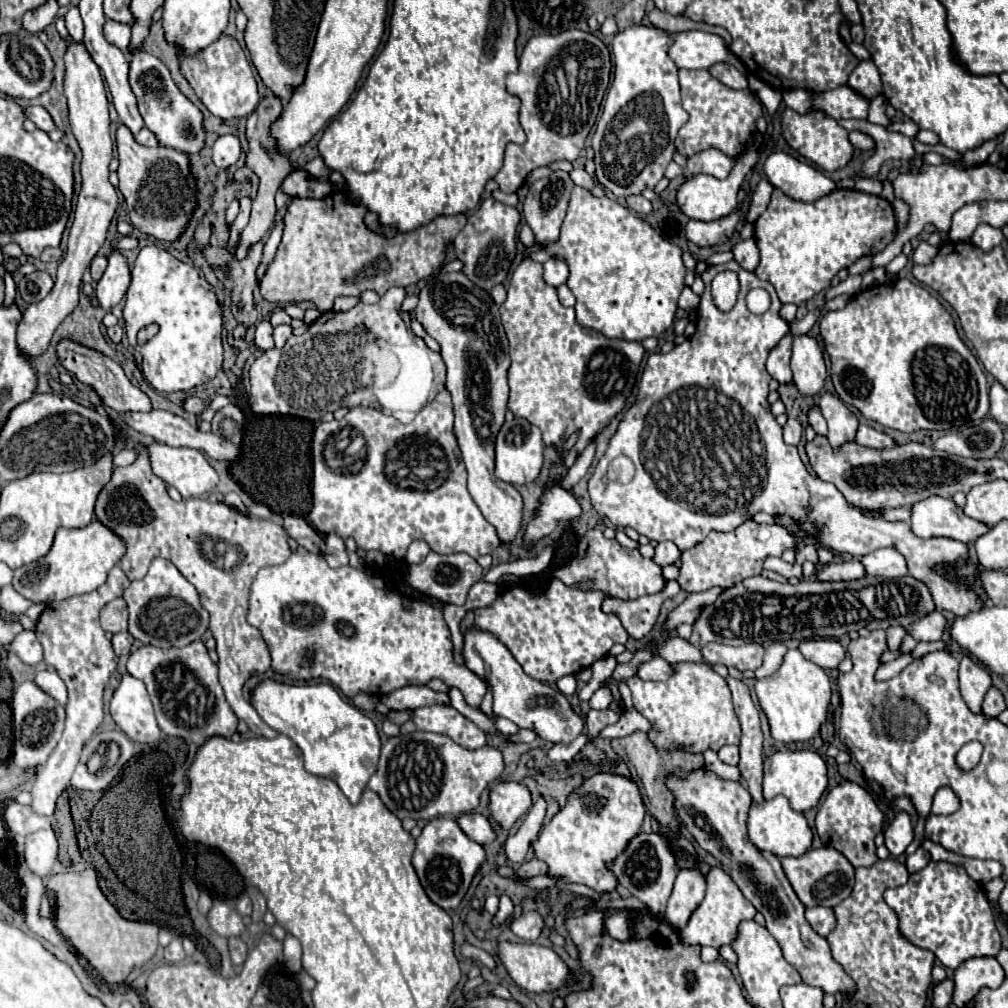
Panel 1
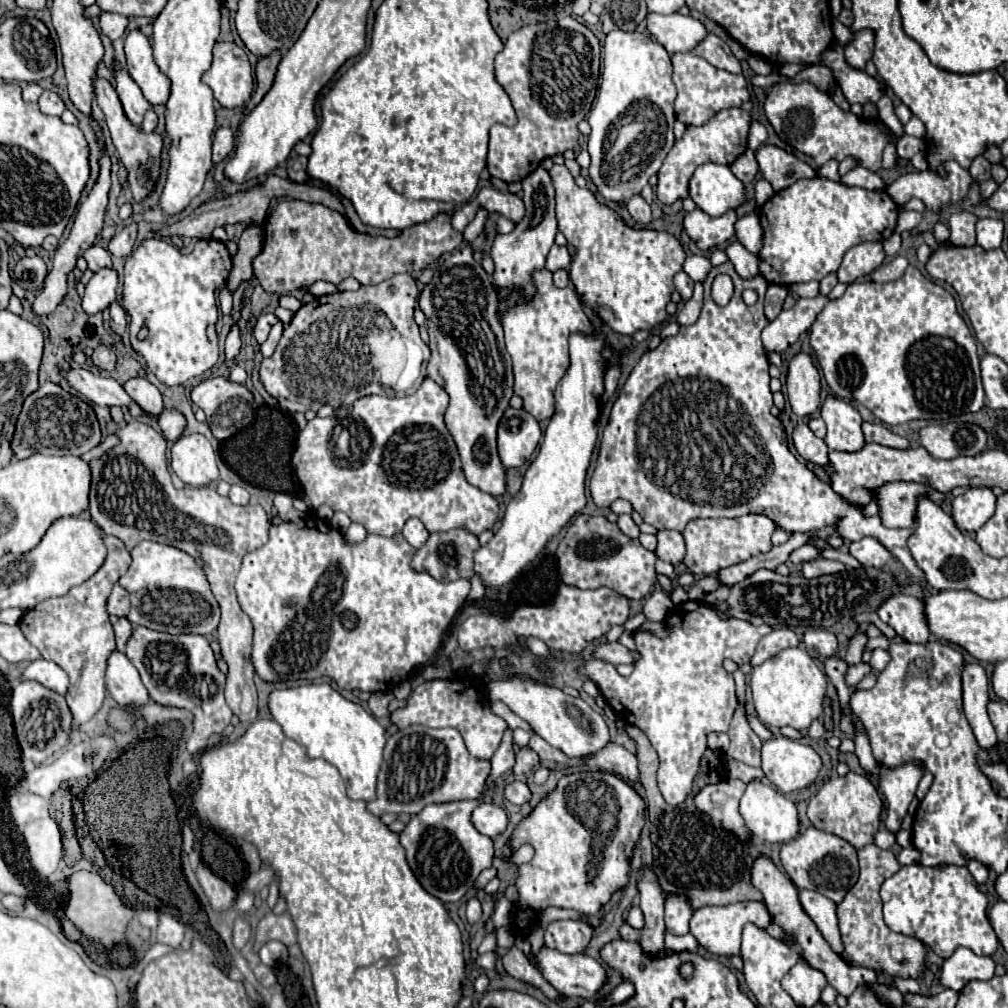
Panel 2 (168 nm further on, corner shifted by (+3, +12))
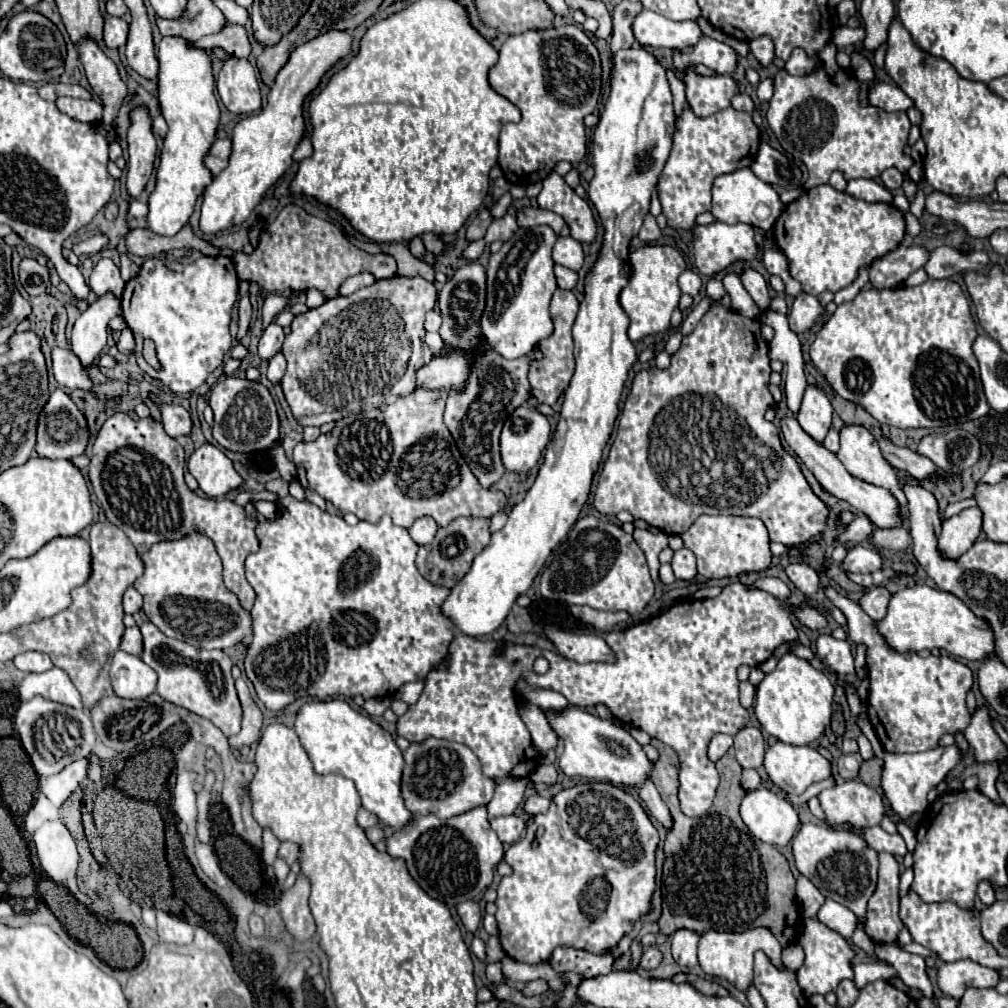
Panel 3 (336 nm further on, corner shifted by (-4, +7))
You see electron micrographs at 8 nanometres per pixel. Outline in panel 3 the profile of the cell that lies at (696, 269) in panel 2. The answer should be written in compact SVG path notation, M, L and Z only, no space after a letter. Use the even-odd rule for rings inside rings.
M712 278L712 280L708 282L708 286L706 286L706 294L708 294L708 298L712 300L710 306L714 306L714 304L718 304L718 302L726 296L726 290L724 290L724 286L722 286L720 280Z

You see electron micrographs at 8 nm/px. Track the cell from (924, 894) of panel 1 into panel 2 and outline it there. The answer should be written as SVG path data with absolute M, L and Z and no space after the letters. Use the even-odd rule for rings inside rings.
M905 865L893 877L885 879L881 885L881 899L885 923L891 931L917 937L943 959L951 957L957 947L967 947L977 955L993 955L999 945L987 917L989 899L965 867Z

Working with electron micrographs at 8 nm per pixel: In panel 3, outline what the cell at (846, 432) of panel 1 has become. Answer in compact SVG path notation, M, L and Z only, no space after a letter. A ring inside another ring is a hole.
M844 426L840 430L840 450L836 456L854 478L886 488L898 500L900 508L908 510L908 500L898 486L896 470L886 462L878 442L866 428Z

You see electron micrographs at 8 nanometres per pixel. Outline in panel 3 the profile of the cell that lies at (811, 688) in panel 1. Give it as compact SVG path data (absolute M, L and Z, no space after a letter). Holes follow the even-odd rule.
M784 654L774 672L766 674L762 684L756 688L754 714L764 732L782 740L784 744L804 746L818 740L824 728L830 724L832 716L832 696L834 686L824 672L812 668L806 660Z

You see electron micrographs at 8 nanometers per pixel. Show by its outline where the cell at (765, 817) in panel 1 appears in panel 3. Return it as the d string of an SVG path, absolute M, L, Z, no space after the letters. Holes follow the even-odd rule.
M764 786L742 798L740 816L754 838L772 846L786 846L798 830L798 814L792 804Z

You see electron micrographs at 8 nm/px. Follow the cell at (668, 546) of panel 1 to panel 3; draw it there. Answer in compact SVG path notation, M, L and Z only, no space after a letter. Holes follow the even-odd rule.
M688 548L674 552L672 570L674 570L674 576L678 580L692 580L698 574L696 572L696 556Z

